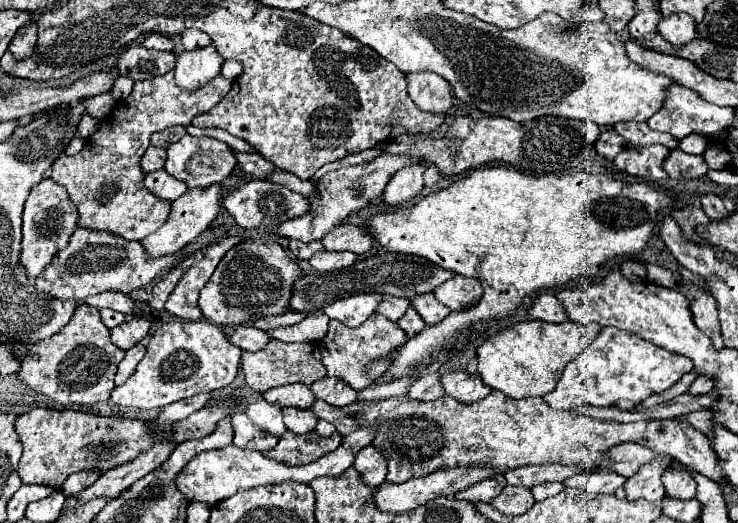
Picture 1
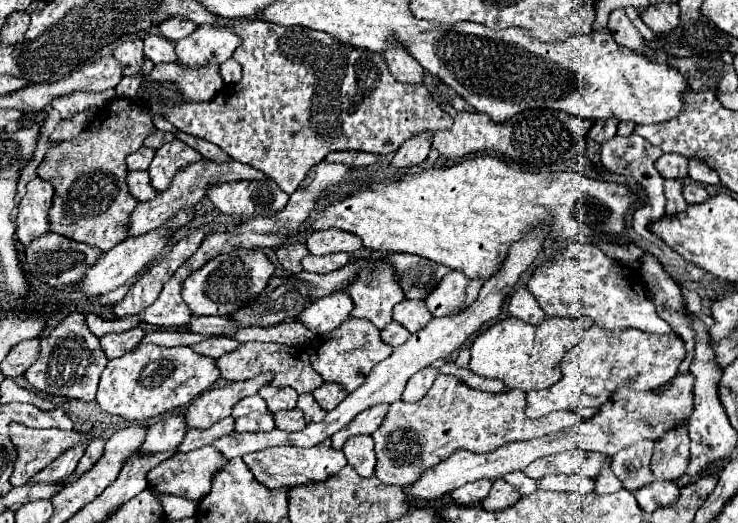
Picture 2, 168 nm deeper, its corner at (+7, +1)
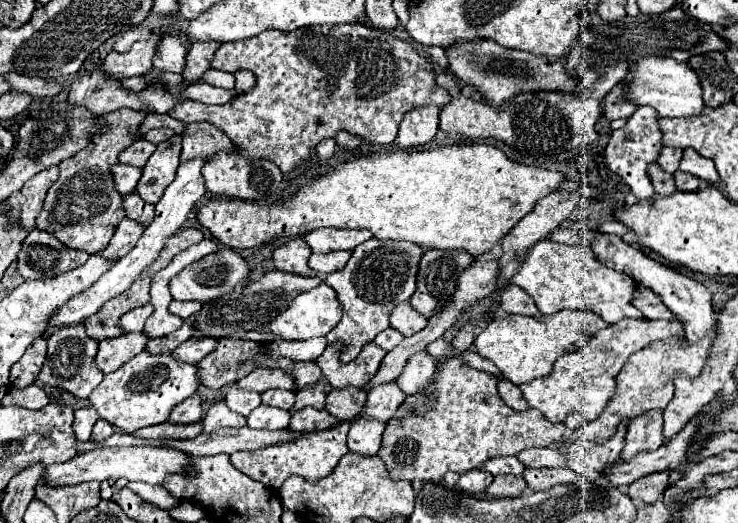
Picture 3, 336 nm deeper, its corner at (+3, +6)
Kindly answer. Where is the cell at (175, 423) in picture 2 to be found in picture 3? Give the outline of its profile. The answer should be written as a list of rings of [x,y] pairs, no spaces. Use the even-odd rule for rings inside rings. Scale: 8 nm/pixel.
[[[193,393],[187,401],[179,403],[171,415],[169,415],[169,421],[171,423],[195,423],[203,417],[203,409],[201,409],[201,399],[199,399],[199,393]]]

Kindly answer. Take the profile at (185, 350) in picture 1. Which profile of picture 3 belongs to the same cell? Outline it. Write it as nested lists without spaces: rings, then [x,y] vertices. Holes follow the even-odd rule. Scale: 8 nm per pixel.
[[[141,351],[121,369],[105,375],[99,387],[89,395],[89,401],[99,411],[99,417],[133,435],[137,429],[165,423],[171,409],[197,389],[197,365],[175,361],[171,355],[149,355]]]

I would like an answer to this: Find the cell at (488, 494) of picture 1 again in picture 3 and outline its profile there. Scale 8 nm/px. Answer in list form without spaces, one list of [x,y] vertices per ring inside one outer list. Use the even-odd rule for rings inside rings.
[[[473,469],[473,471],[459,475],[457,489],[467,495],[483,495],[485,489],[491,485],[491,481],[493,481],[491,473],[483,471],[483,469]]]

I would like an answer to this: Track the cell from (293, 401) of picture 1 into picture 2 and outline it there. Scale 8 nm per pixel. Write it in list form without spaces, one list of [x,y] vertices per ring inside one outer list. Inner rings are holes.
[[[263,386],[259,390],[259,396],[267,402],[271,412],[279,412],[279,410],[289,410],[297,406],[297,392],[291,390],[289,386],[285,388],[275,388],[275,386]]]

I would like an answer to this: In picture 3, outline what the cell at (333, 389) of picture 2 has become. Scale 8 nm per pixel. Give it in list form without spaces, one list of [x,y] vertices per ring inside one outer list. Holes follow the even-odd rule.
[[[345,387],[345,389],[335,389],[327,395],[325,409],[339,421],[351,421],[363,411],[365,401],[367,401],[367,393],[363,389]]]

